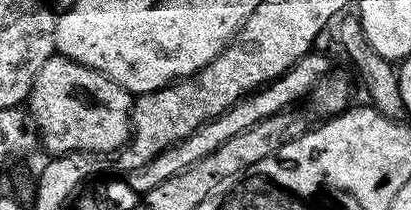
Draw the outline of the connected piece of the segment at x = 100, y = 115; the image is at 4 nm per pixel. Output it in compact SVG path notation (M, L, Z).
M54 53L39 68L31 84L27 109L40 145L46 146L50 155L96 152L105 156L108 150L120 151L128 142L133 125L133 100L134 95L115 84L115 80Z

